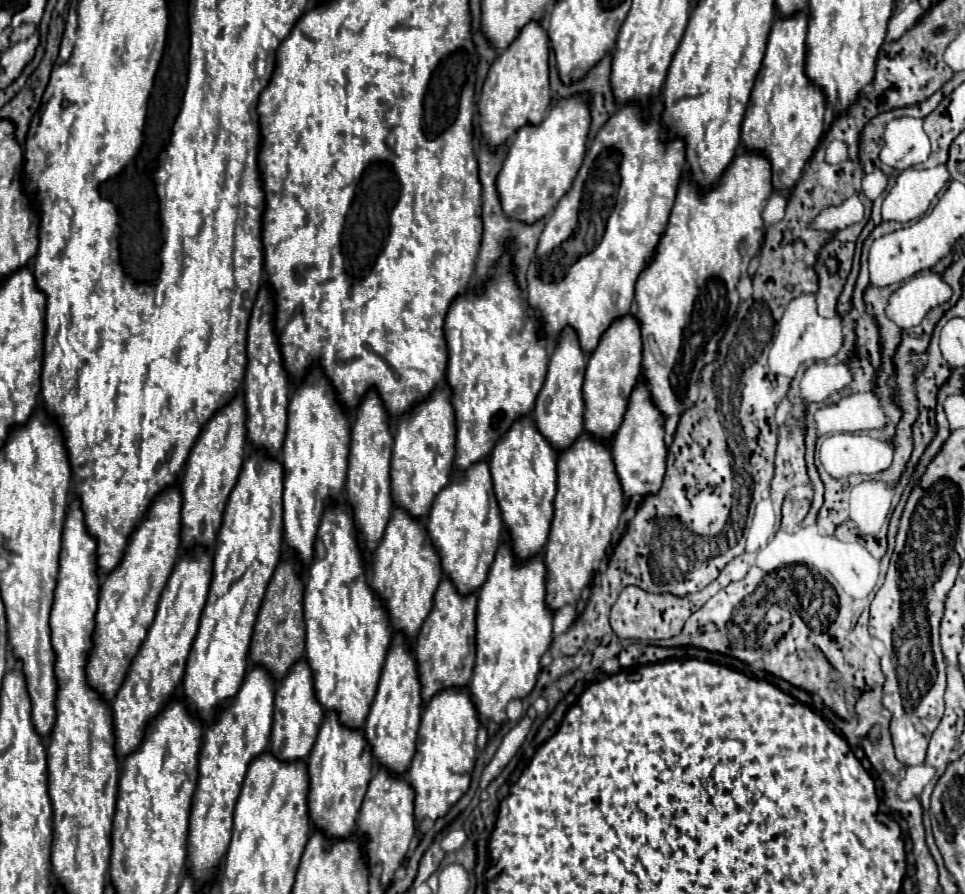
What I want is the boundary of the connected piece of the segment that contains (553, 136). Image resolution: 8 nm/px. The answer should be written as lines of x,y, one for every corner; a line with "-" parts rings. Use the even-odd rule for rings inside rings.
575,96
555,102
539,126
525,126
511,138
503,168
495,182
507,218
535,224
549,216
557,202
571,190
581,168
589,122
591,118
585,98

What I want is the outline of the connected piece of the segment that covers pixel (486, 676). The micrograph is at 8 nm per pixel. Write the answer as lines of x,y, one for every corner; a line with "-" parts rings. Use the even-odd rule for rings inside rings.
503,542
497,550
495,562
489,570
487,582
477,592
477,660
473,678
469,684
469,694
477,710
477,718
483,728
487,728
491,722
503,726
509,722
505,708
515,698
525,698
535,688
537,676
541,672
541,656
549,650
551,644
551,630
553,630
553,612
545,604
545,562
543,556
535,556
521,566
515,564
511,548
507,542

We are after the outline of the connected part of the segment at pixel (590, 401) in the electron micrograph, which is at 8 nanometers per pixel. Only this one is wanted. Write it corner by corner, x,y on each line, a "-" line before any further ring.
627,314
611,324
611,328
603,334
597,350
589,356
583,384
587,434
605,440
611,440
615,436
623,422
629,396
635,390
639,376
641,376
641,334
637,334
637,322
633,322
633,314

